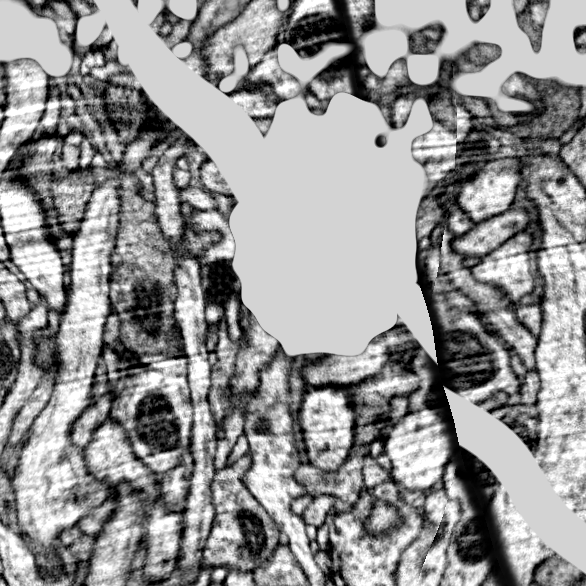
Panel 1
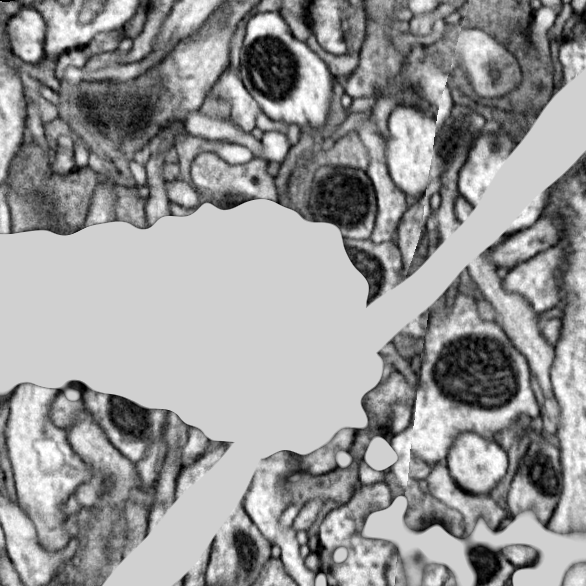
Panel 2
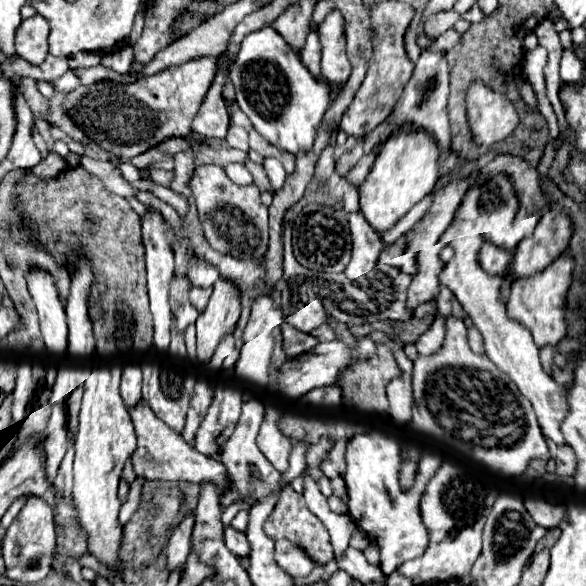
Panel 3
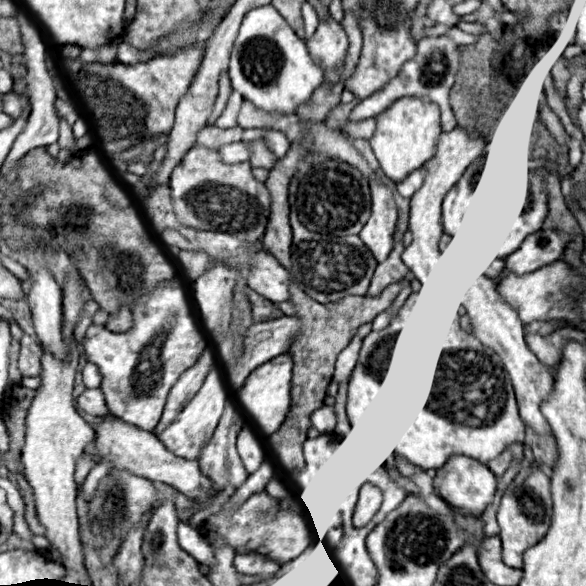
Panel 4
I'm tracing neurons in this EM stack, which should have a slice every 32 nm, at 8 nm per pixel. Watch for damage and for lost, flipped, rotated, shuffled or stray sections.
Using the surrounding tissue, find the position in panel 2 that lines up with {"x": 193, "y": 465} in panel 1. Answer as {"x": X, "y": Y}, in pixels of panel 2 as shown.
{"x": 163, "y": 458}

